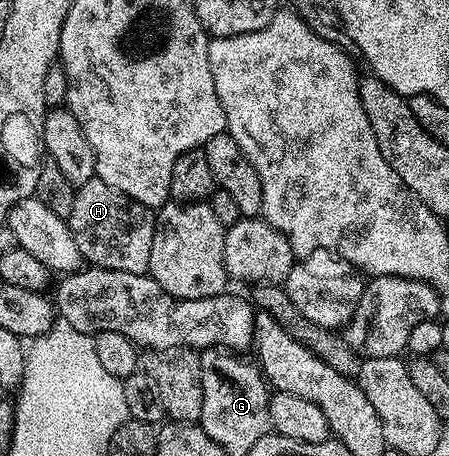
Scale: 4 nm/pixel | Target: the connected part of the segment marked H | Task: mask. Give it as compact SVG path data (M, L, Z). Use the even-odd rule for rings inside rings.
M95 177L76 188L67 222L71 237L75 237L75 245L86 264L136 275L148 272L151 237L155 237L154 208L119 193L119 189L111 189L107 181Z

